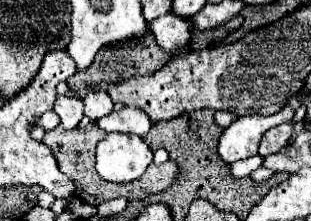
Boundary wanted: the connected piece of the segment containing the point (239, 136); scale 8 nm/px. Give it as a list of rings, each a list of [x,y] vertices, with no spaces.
[[[290,105],[282,107],[274,115],[244,115],[238,117],[230,127],[226,127],[222,139],[220,139],[220,157],[228,163],[240,161],[258,154],[258,147],[262,135],[280,123],[286,123],[294,117],[294,111]]]

